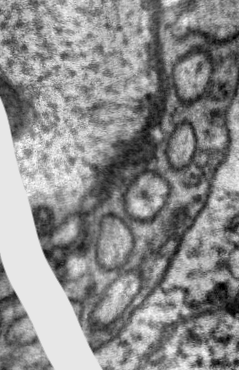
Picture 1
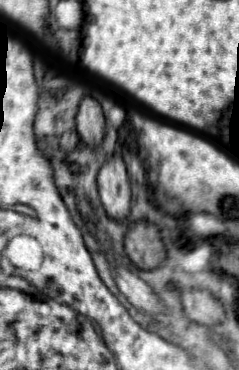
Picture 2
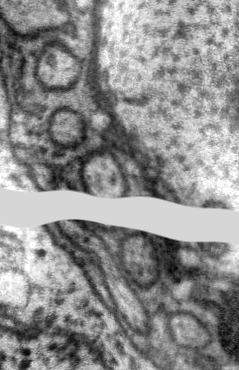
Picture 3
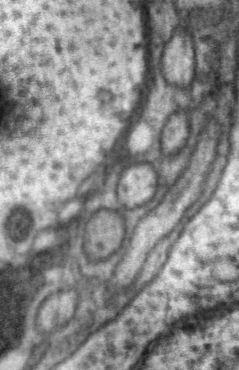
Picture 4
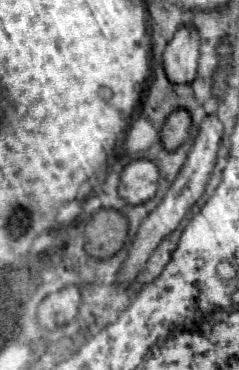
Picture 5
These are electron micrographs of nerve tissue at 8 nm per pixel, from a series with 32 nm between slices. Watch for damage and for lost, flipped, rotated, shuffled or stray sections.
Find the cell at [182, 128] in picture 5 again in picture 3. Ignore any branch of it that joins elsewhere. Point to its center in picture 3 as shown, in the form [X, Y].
[64, 126]

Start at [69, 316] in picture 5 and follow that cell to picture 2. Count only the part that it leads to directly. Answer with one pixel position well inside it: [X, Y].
[205, 311]

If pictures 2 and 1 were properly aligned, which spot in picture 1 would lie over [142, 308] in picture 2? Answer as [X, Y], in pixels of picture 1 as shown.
[116, 312]

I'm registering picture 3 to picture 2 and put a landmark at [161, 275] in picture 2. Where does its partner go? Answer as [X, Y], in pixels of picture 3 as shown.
[154, 297]

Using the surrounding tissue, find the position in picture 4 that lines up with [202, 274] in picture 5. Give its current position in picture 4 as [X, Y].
[201, 274]

